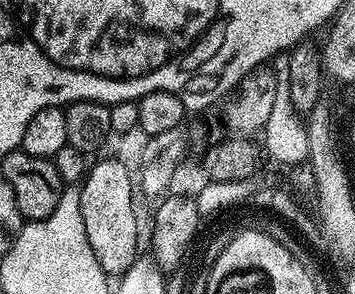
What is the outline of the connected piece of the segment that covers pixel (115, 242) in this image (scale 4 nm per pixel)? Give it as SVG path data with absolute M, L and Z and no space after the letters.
M103 160L100 164L92 163L89 171L78 189L81 218L85 222L85 234L89 234L89 246L93 246L93 254L97 254L97 262L108 277L119 278L133 266L140 255L139 252L139 220L135 217L135 204L131 201L133 192L133 172L119 160Z

